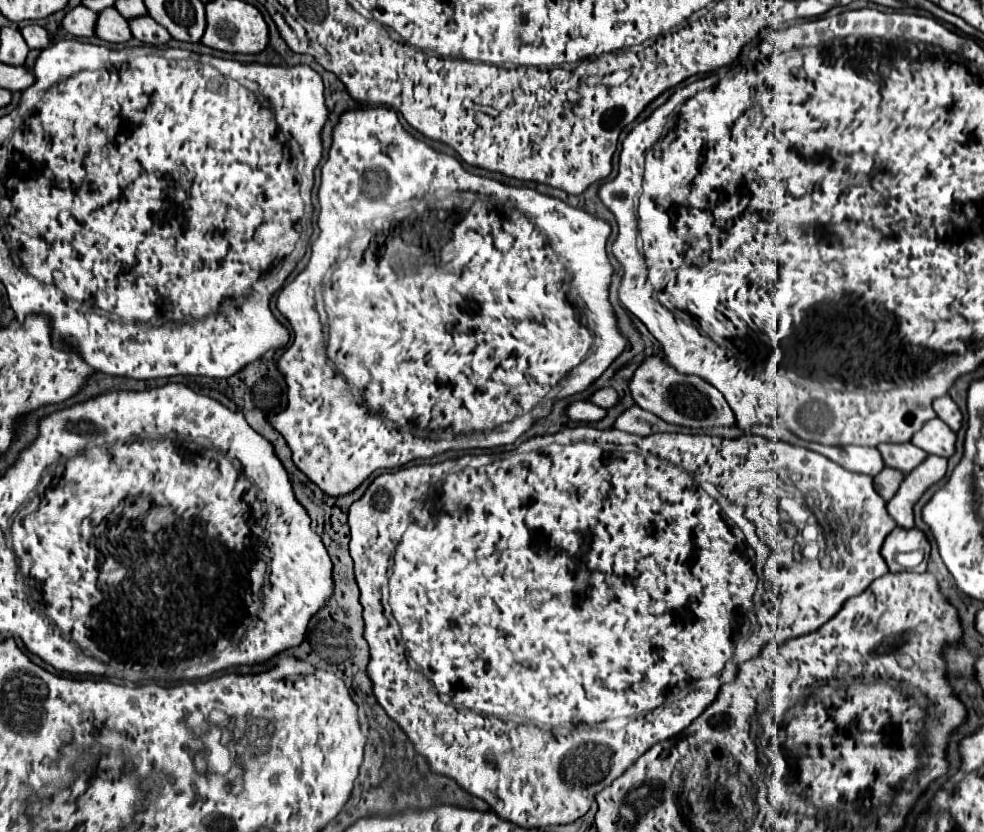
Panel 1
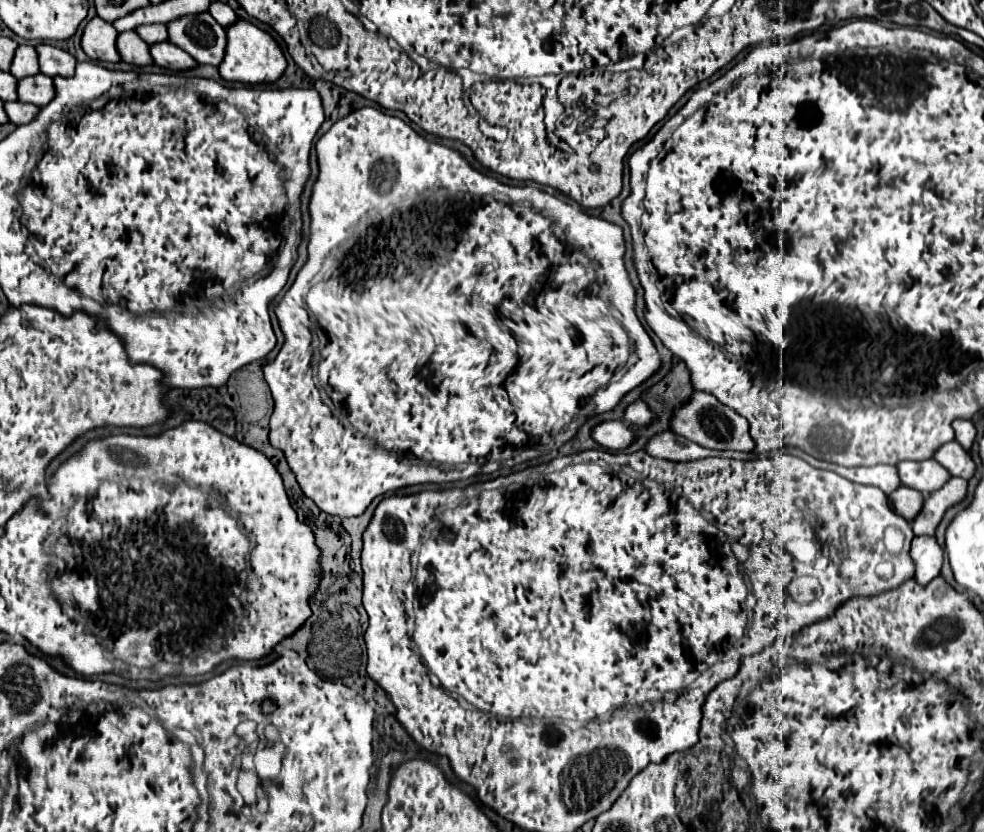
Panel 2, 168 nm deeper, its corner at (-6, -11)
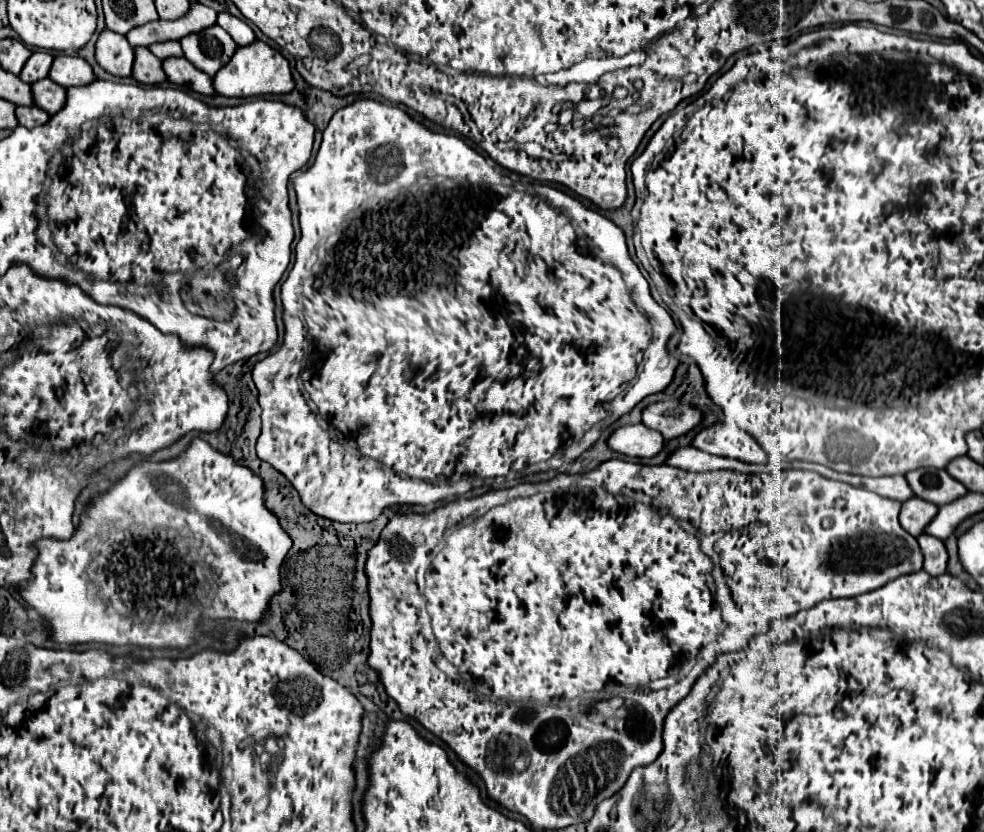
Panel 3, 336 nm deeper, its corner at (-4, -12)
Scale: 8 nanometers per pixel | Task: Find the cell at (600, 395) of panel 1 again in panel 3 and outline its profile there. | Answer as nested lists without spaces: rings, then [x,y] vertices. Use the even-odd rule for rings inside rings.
[[[677,400],[655,402],[643,410],[643,424],[663,434],[665,440],[671,440],[689,432],[699,422],[701,422],[701,412]]]

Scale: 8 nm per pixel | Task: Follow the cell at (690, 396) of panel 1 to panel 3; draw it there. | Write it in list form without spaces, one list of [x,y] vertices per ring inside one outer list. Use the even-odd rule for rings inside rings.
[[[719,420],[713,426],[703,428],[693,438],[691,446],[715,456],[737,458],[743,462],[755,462],[755,464],[767,462],[767,454],[755,442],[755,438],[751,438],[751,434],[743,432],[735,422],[729,420]]]

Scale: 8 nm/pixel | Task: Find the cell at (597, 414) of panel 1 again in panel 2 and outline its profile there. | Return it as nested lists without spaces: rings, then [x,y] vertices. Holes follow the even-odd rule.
[[[605,421],[593,429],[593,439],[609,451],[623,451],[637,439],[637,435],[623,421]]]

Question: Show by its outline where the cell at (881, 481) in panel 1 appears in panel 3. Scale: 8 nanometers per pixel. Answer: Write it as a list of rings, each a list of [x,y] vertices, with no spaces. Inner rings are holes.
[[[913,496],[909,500],[905,500],[901,504],[901,514],[899,514],[899,522],[903,524],[903,528],[913,534],[913,536],[919,536],[923,534],[923,528],[931,522],[931,518],[935,516],[937,512],[937,506],[919,498],[919,496]]]

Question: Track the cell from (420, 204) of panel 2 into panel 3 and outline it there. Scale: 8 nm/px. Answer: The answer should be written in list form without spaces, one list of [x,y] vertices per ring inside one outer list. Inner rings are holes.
[[[357,100],[335,112],[331,124],[323,132],[317,160],[293,180],[293,186],[299,204],[301,240],[295,246],[297,262],[281,288],[285,338],[273,354],[257,362],[253,368],[253,382],[259,390],[259,402],[263,408],[263,432],[257,440],[257,456],[285,474],[299,492],[303,504],[317,516],[337,522],[371,522],[383,508],[409,504],[407,500],[413,504],[433,504],[443,500],[443,494],[447,494],[445,498],[463,494],[459,492],[461,486],[455,484],[465,482],[471,474],[495,478],[505,476],[511,470],[521,470],[533,462],[545,462],[545,470],[561,468],[561,464],[581,456],[613,420],[627,414],[645,396],[661,392],[675,374],[677,358],[665,350],[667,338],[675,330],[673,320],[669,312],[651,298],[647,280],[627,252],[623,230],[601,214],[585,208],[579,200],[551,186],[547,194],[539,184],[535,186],[529,182],[527,200],[527,188],[519,192],[513,184],[501,180],[485,156],[469,148],[459,135],[433,132],[411,120],[411,116],[397,106],[375,100]],[[305,390],[331,430],[325,430],[315,420],[315,412],[311,412],[303,396]]]

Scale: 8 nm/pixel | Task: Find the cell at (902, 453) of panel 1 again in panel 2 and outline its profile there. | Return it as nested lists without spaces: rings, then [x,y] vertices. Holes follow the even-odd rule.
[[[935,459],[905,461],[905,463],[899,463],[897,469],[903,485],[917,489],[923,495],[931,495],[951,479],[951,473],[945,467],[941,467]]]

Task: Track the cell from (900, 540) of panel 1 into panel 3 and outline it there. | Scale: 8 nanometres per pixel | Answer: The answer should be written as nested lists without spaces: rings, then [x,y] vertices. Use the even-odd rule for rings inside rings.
[[[923,534],[923,536],[917,536],[917,542],[919,542],[919,548],[923,552],[923,568],[927,574],[931,576],[941,576],[945,574],[945,568],[947,568],[947,550],[943,546],[943,542],[935,536],[929,536],[929,534]]]

